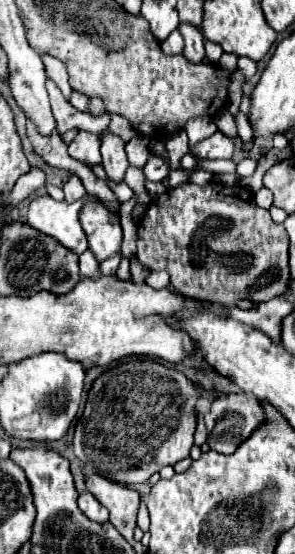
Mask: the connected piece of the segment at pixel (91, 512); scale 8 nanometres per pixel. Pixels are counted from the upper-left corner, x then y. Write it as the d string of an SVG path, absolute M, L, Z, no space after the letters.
M82 492L82 494L78 496L78 508L80 508L90 520L94 520L94 522L98 522L98 524L108 522L108 518L110 518L110 512L108 512L90 492Z

